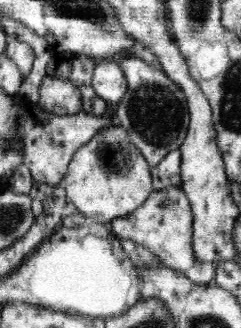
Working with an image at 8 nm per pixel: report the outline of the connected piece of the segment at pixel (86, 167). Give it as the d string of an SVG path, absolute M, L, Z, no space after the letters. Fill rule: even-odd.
M113 124L112 129L96 133L96 136L75 154L68 167L68 173L59 185L66 190L68 198L84 217L93 218L98 224L109 226L112 221L130 216L130 213L138 209L153 190L152 183L150 167L142 153L131 144L128 132L120 125Z

